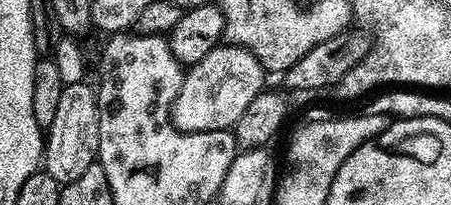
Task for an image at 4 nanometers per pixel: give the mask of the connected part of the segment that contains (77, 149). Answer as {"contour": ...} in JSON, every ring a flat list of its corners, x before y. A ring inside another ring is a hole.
{"contour":[[89,83,80,84,63,84,60,90,60,102,56,106,56,114,52,117,52,126,45,129,44,132,44,170,52,178,56,178,56,182,61,186,72,182,76,178,80,178,80,174,84,174,84,170,88,170,88,166,92,166,98,159,98,143,100,142,100,118,98,117,98,93,93,87,89,88]]}

